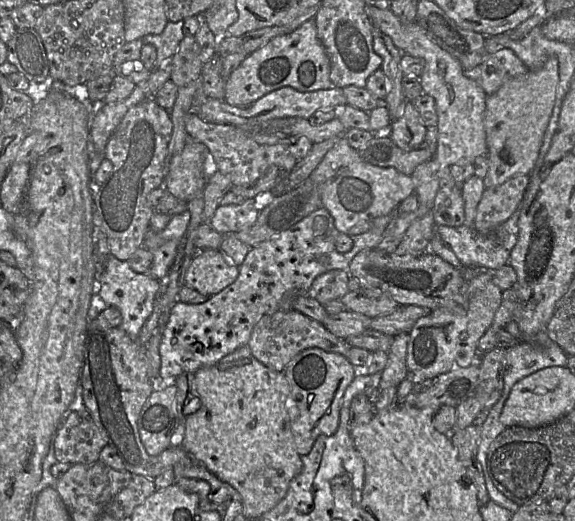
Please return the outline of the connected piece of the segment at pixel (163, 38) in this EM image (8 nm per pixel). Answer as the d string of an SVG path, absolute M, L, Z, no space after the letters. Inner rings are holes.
M168 21L162 33L142 37L141 40L144 44L151 44L156 49L157 57L154 62L154 69L166 65L176 53L181 40L184 38L183 24L184 21Z

